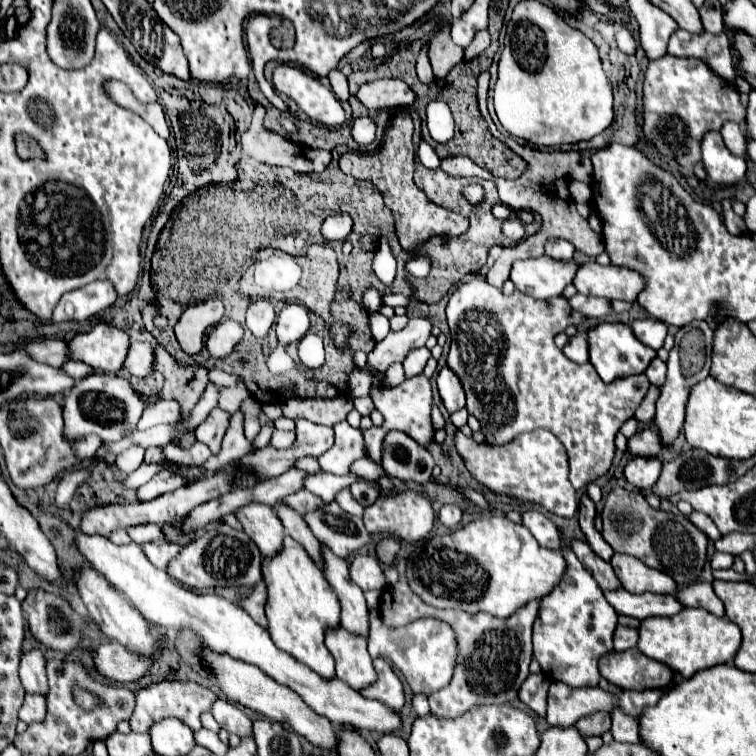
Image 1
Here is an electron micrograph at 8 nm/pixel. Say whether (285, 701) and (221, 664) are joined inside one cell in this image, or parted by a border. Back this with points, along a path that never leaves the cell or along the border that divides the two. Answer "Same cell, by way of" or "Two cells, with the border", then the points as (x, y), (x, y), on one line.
Same cell, by way of (250, 695)

